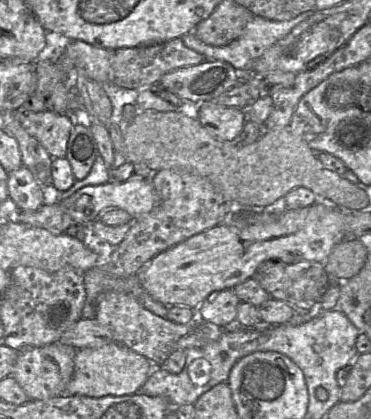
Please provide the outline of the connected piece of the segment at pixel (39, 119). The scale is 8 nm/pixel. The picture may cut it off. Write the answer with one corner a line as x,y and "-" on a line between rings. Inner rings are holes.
53,110
19,112
19,122
54,158
66,157
67,144
74,120
70,114

